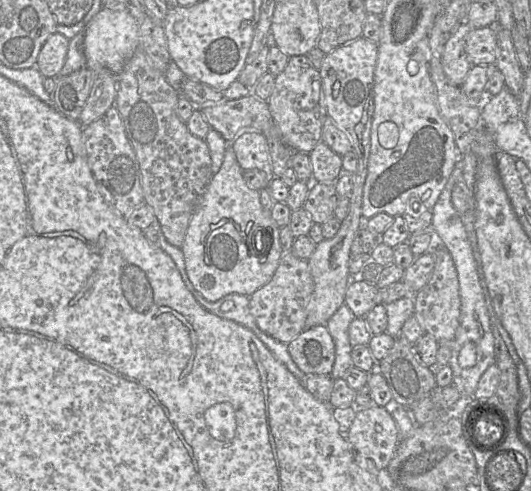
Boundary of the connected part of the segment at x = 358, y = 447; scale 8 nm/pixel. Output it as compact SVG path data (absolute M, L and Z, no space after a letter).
M372 403L365 409L357 409L346 439L355 452L371 459L376 469L387 468L400 441L391 407Z

